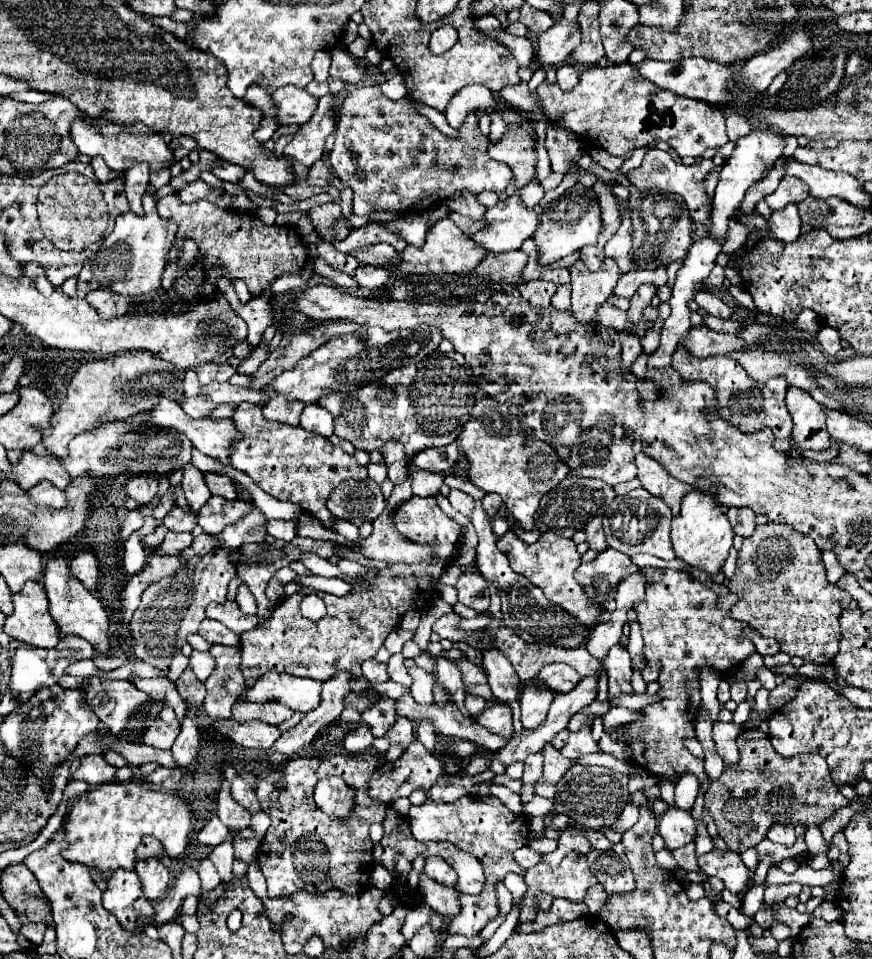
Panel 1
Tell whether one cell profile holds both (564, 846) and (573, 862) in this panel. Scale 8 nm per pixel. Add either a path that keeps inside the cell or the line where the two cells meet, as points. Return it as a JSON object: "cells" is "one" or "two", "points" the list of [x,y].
{"cells":"two","points":[[541,861],[546,862],[551,867],[557,867],[570,851],[578,850],[580,853],[587,854]]}

